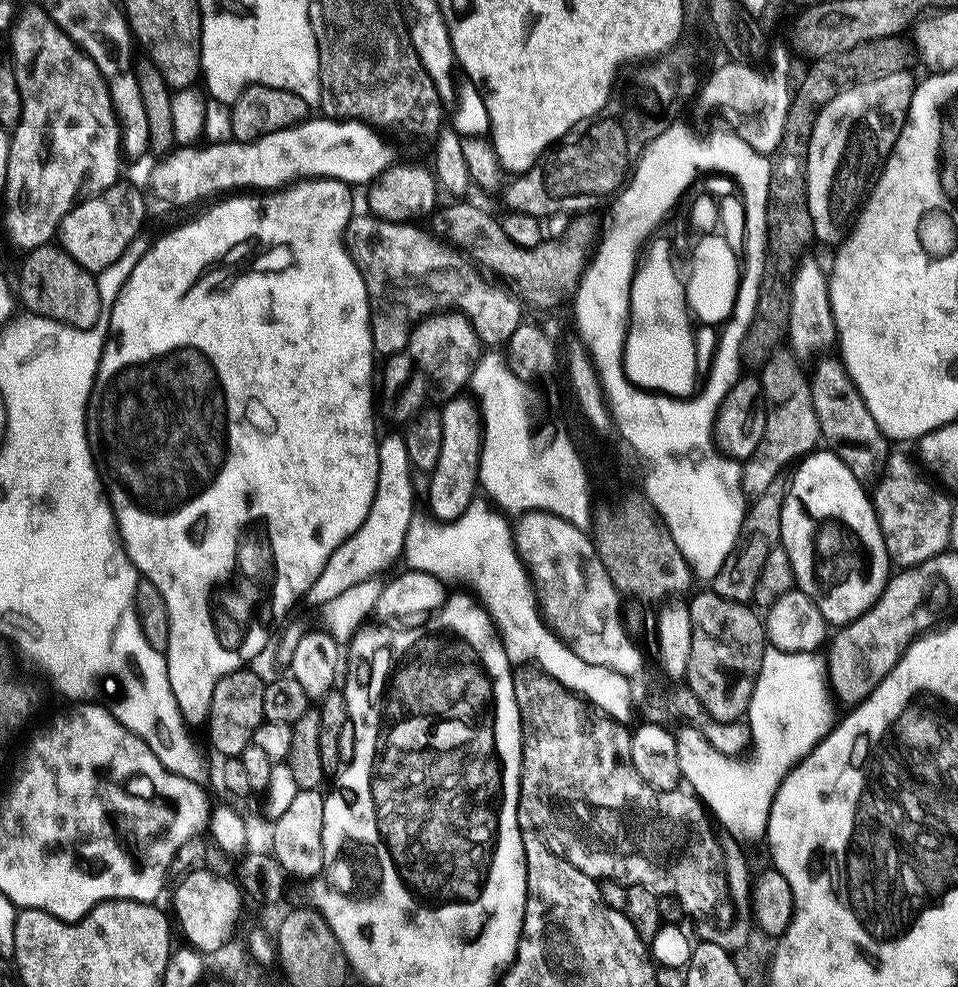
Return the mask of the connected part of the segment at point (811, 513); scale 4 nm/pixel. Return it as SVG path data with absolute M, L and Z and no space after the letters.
M817 450L803 457L795 465L792 481L787 481L780 542L790 558L790 566L794 566L796 588L815 602L829 625L843 626L854 622L874 606L888 584L890 561L869 493L864 493L860 485L863 484L861 477L855 476L835 451L824 451L828 452Z

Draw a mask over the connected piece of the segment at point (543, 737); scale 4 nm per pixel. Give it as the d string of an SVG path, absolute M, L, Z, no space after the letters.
M528 670L514 678L515 701L518 702L520 726L523 730L522 766L520 767L520 797L518 798L518 822L521 829L531 830L542 843L554 854L558 854L566 862L578 866L582 874L595 878L597 881L614 880L625 886L645 888L653 892L657 898L673 896L684 907L686 913L692 916L712 916L716 924L724 930L731 929L734 923L734 900L728 888L728 870L724 864L724 846L721 837L716 837L717 829L710 819L703 803L695 795L673 790L671 792L657 792L634 770L629 762L630 742L632 732L623 723L615 722L603 714L590 710L589 705L578 699L567 688L546 676L538 670Z

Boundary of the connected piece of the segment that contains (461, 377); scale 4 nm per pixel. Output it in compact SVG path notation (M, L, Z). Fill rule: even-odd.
M440 312L430 317L427 317L426 319L419 321L413 327L413 330L411 331L410 336L409 336L408 353L409 353L409 356L412 357L415 367L419 371L425 374L426 379L429 382L429 385L432 385L433 387L440 386L443 394L445 395L444 397L446 398L450 398L450 397L453 397L454 395L457 395L459 393L458 388L462 386L464 388L469 383L469 379L472 375L472 371L475 366L476 359L477 359L477 356L479 355L479 352L480 352L480 343L476 337L475 332L472 329L472 324L464 315L462 315L459 312Z

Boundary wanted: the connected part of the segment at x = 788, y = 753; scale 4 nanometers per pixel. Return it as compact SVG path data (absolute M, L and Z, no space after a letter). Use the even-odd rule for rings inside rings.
M765 647L761 670L752 688L752 701L748 704L746 721L756 743L756 753L743 764L740 758L716 752L711 745L701 743L700 752L686 756L686 764L696 768L700 764L700 777L696 780L695 795L702 800L772 800L785 774L803 758L824 736L828 735L832 721L826 716L826 666L816 652L783 652Z

